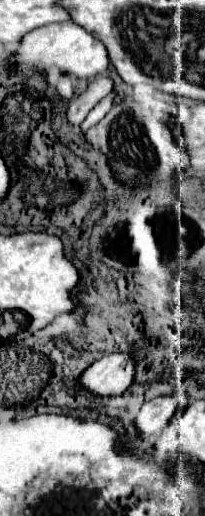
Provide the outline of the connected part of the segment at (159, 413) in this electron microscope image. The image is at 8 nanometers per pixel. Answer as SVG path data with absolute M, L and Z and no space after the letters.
M178 389L172 395L162 395L144 403L136 417L136 427L140 429L142 437L148 437L152 433L158 435L164 427L168 427L176 411L188 405L188 395L186 395L186 401L184 401L184 395L186 395L184 389Z

